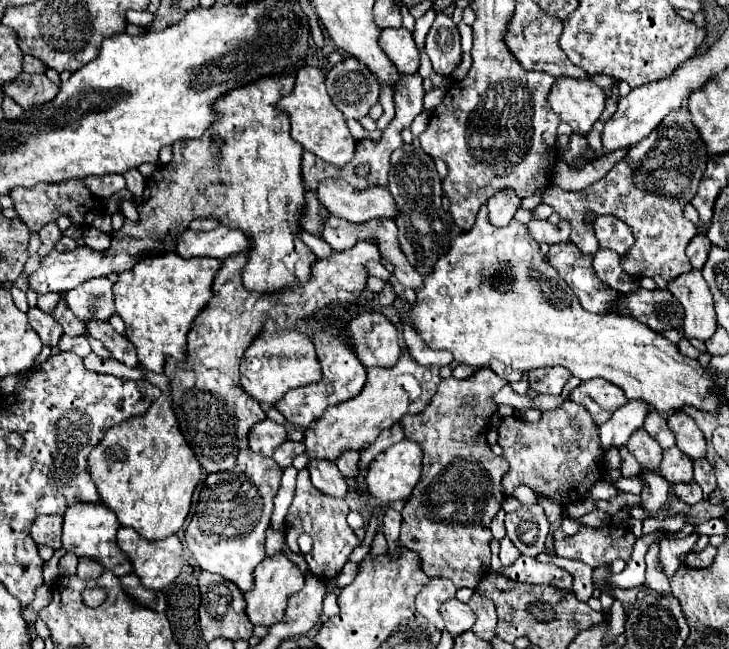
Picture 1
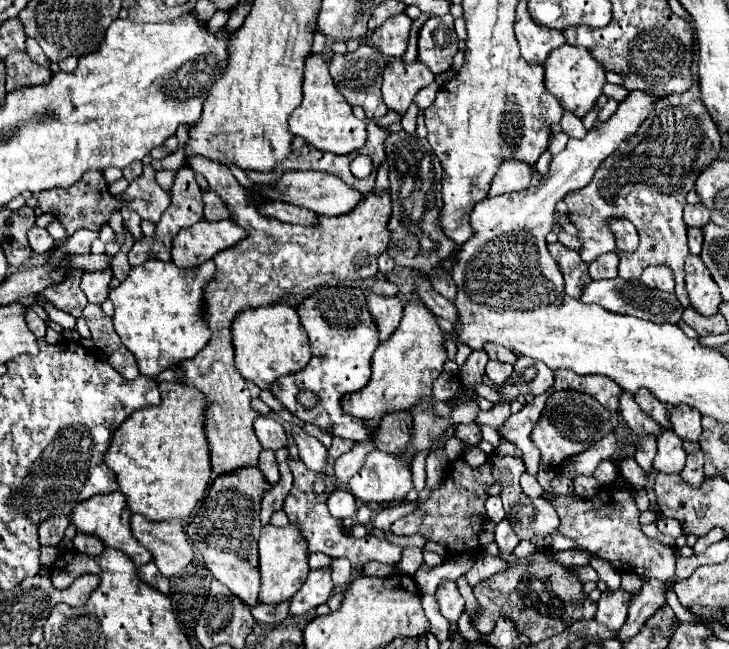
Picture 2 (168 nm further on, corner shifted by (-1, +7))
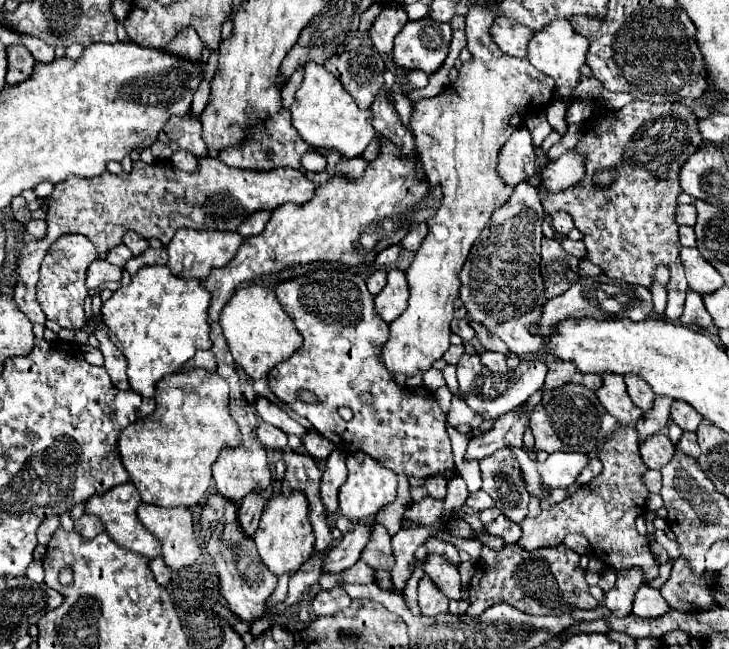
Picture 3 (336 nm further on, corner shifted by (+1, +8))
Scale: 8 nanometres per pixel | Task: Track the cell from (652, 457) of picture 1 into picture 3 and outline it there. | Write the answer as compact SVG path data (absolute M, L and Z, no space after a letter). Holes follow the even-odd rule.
M603 375L603 387L597 391L597 397L603 407L607 407L607 411L621 423L639 421L643 417L643 411L631 401L621 375Z

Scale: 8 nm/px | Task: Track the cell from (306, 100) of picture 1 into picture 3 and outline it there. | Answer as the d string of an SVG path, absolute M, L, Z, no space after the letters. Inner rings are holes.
M317 63L305 65L303 83L295 93L295 101L289 111L293 127L299 131L305 143L309 143L311 147L335 149L345 157L361 155L375 135L371 125L371 111L359 109L351 95L335 79L335 75L331 75L323 65Z

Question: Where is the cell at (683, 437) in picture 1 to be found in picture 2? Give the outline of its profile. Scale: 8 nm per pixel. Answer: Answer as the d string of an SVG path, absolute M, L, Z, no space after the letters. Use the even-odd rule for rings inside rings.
M675 406L671 410L671 426L673 426L673 432L679 436L679 438L687 438L687 440L699 440L701 436L701 412L689 408L689 406Z

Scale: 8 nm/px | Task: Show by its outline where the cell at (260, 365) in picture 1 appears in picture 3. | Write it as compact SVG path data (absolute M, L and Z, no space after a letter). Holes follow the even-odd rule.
M259 285L241 287L223 307L219 323L237 367L241 367L243 373L247 373L251 379L267 377L271 367L287 361L303 343L303 337L295 329L293 319L277 301L275 291Z

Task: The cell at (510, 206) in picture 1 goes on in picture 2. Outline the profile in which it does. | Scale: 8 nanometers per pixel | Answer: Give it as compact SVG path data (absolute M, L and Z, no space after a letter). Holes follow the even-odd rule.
M517 158L505 160L505 164L501 164L501 168L493 178L489 196L501 196L507 192L529 188L533 180L533 172L535 168L531 164L525 164L523 160L517 160Z

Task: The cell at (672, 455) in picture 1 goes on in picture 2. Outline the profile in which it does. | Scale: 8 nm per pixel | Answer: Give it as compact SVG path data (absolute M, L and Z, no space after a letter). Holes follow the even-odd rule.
M665 430L657 440L657 456L653 460L653 470L665 474L679 474L685 466L685 456L687 454L681 446L681 438L675 432Z

